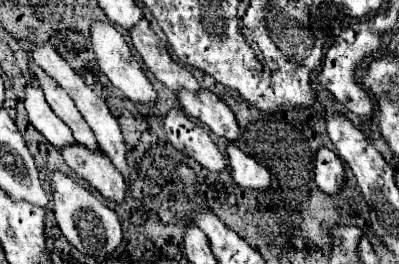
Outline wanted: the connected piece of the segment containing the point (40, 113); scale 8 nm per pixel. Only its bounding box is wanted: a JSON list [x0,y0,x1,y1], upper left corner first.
[24,82,74,148]

